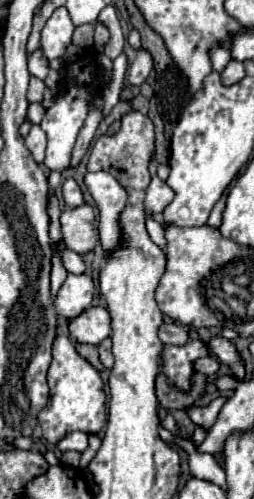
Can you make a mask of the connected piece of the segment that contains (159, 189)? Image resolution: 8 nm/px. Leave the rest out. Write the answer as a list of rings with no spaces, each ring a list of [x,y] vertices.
[[[152,156],[149,164],[151,182],[150,186],[148,186],[148,190],[146,190],[146,200],[144,200],[146,210],[152,212],[152,214],[162,212],[162,210],[172,202],[172,198],[174,198],[174,190],[172,190],[166,182],[162,182],[157,176],[156,171],[158,165],[159,163],[155,157]]]

